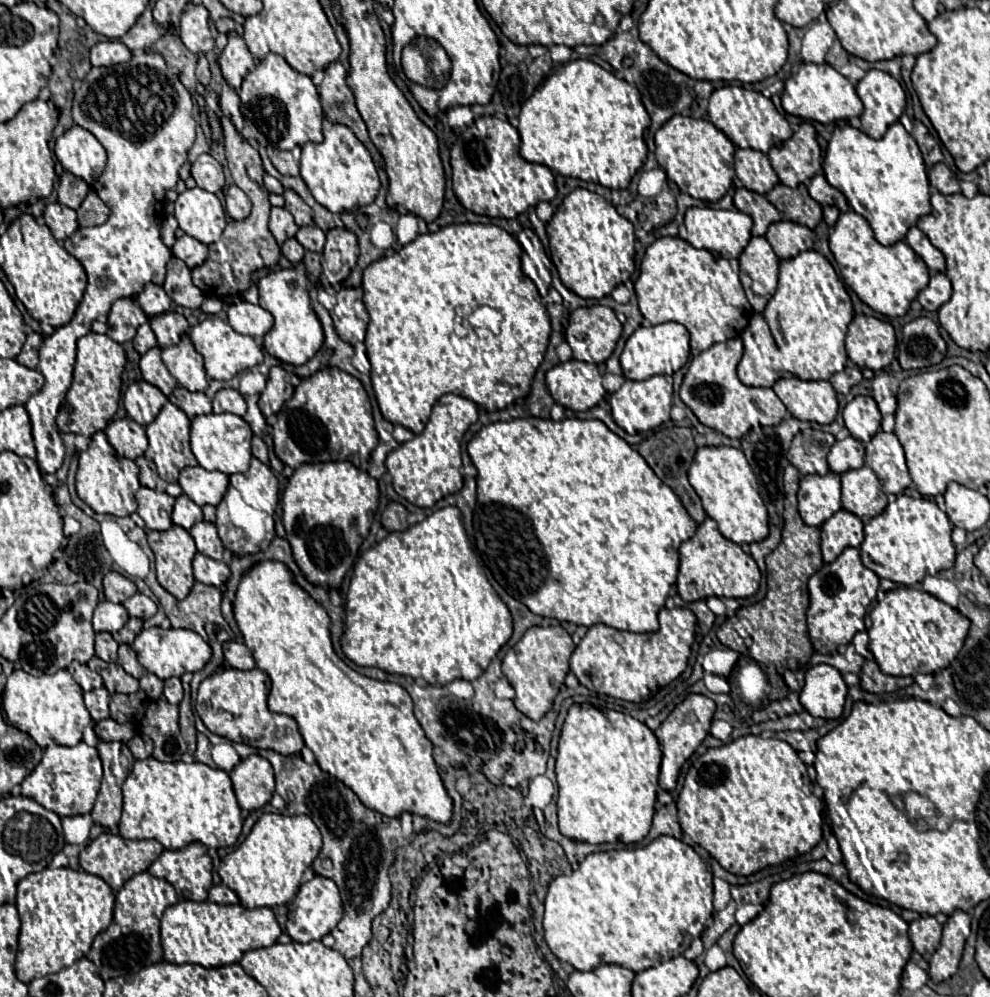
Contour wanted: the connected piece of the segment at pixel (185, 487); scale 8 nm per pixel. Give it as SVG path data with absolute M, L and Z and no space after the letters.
M186 467L180 471L178 485L196 505L218 505L228 487L228 475L202 467Z

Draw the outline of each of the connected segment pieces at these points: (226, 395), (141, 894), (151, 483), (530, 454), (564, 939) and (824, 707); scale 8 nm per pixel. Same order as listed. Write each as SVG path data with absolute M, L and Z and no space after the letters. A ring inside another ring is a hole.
M220 389L212 399L212 407L214 413L234 413L238 417L244 417L246 413L244 397L234 389Z
M150 873L134 875L118 893L114 905L114 921L106 931L102 931L86 957L98 967L98 973L104 981L114 977L124 977L138 973L146 965L154 965L162 961L162 945L160 945L160 917L166 907L176 905L178 897L174 887L164 881L156 879Z
M138 457L136 465L140 467L140 483L148 489L156 489L158 485L158 473L152 469L152 463L146 457Z
M528 417L528 419L514 419L514 421L498 421L498 423L492 423L492 425L486 425L482 427L474 437L472 441L468 443L468 453L470 453L470 459L472 463L476 465L478 469L478 477L476 477L476 483L478 483L478 503L476 503L476 511L474 511L474 539L476 539L476 547L478 547L478 553L484 561L484 565L492 571L494 579L506 589L508 595L512 595L516 601L524 603L532 613L540 615L540 617L552 617L552 619L558 619L558 621L568 621L568 623L574 623L574 625L584 625L584 627L592 627L596 623L602 623L602 625L608 625L608 627L614 627L614 629L622 629L622 631L632 631L632 633L654 633L660 629L658 625L658 611L664 607L666 599L668 599L668 593L670 589L676 585L676 575L678 575L678 567L680 567L680 545L690 539L698 525L696 521L688 515L688 511L684 509L684 505L680 503L680 499L676 497L676 493L668 487L664 487L664 483L656 477L656 473L648 467L648 463L642 459L642 455L632 449L624 439L620 439L618 435L614 435L602 421L596 421L596 419L562 419L562 421L552 421L552 419L536 419L536 417Z
M662 835L662 837L654 839L650 845L640 847L640 849L612 849L612 851L602 851L602 853L588 855L580 863L580 867L576 871L572 871L570 877L568 875L560 875L550 883L544 907L546 907L546 913L544 913L544 939L546 939L548 947L550 947L550 951L560 961L570 963L578 971L590 971L590 969L596 969L598 965L614 963L614 965L626 967L626 969L630 969L634 973L640 973L644 969L650 969L654 965L660 965L660 963L664 963L668 959L674 959L674 957L682 955L690 947L692 939L700 937L700 933L706 927L706 921L714 913L714 909L712 909L712 871L708 869L708 865L702 861L702 857L690 845L686 845L686 843L682 843L682 841L674 839L674 837Z
M814 665L806 673L800 703L812 717L838 719L844 711L848 687L838 669L830 665Z

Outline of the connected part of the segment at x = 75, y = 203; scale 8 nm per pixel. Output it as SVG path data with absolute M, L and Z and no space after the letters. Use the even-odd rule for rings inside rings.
M64 173L60 179L60 189L58 189L58 203L66 205L70 209L78 209L88 195L90 185L84 183L82 179L74 177L72 173Z

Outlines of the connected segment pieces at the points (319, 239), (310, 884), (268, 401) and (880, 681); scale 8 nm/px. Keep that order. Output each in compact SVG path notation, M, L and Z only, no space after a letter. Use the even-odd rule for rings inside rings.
M308 225L308 227L300 227L296 233L298 243L306 249L306 251L314 251L320 253L324 243L326 243L326 233L322 229L318 229L316 225Z
M314 875L310 881L306 881L306 883L300 885L298 895L288 905L286 931L298 943L318 941L318 939L322 939L324 935L328 935L338 925L340 917L342 917L342 899L340 899L340 891L338 891L336 883L332 879Z
M272 367L268 375L268 385L264 393L260 393L260 411L264 417L276 415L282 405L292 397L294 387L290 383L290 375L282 367Z
M866 661L862 665L860 673L860 687L868 693L888 693L888 691L898 691L908 685L912 685L912 677L890 677L884 675L874 661Z

